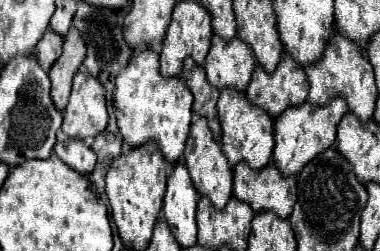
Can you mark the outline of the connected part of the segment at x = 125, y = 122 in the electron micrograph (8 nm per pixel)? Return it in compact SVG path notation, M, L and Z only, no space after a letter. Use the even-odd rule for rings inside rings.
M152 48L140 52L138 56L130 58L126 68L118 74L116 90L114 90L114 104L116 104L116 118L118 128L124 136L124 142L130 146L142 146L148 140L158 142L162 154L174 164L182 152L190 132L192 112L190 112L190 88L182 84L180 76L162 76L160 74L160 54Z

